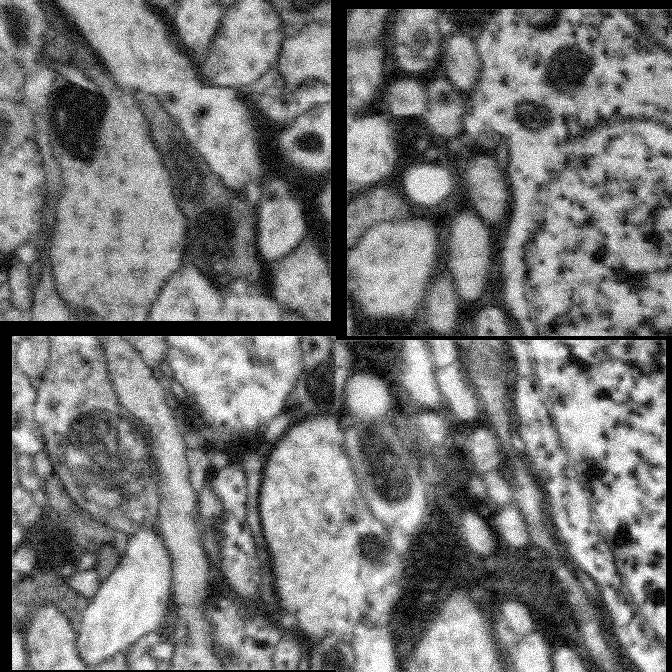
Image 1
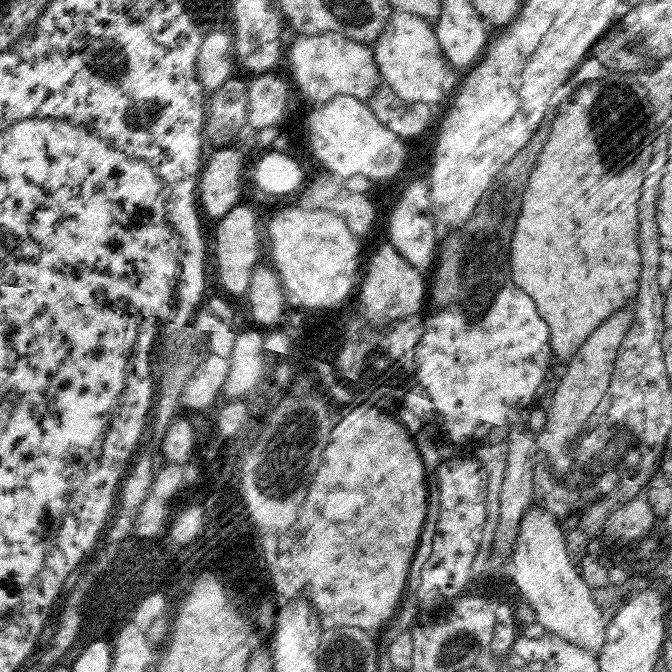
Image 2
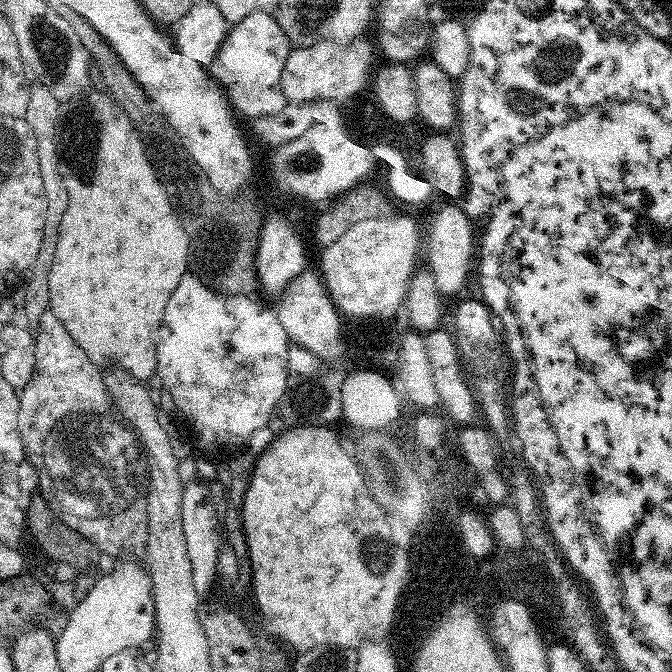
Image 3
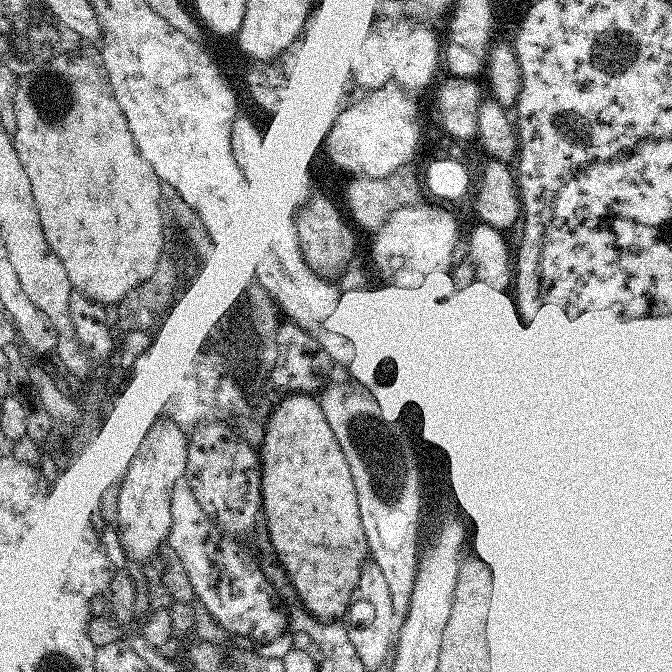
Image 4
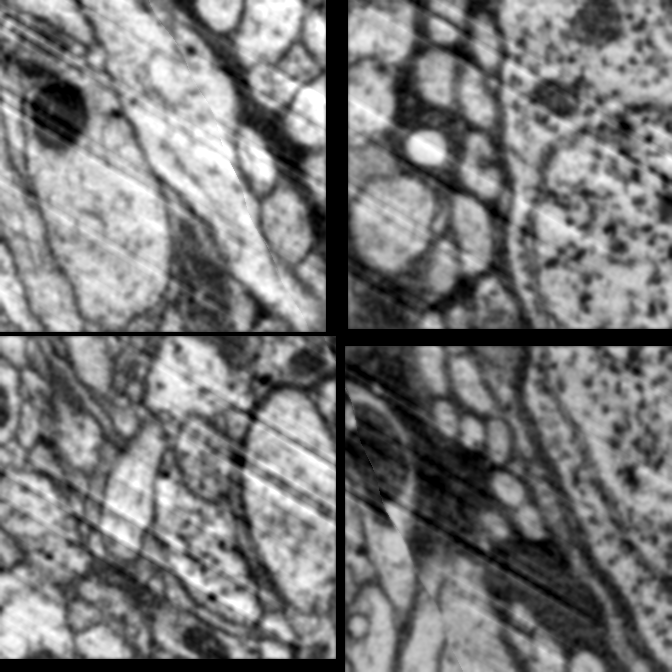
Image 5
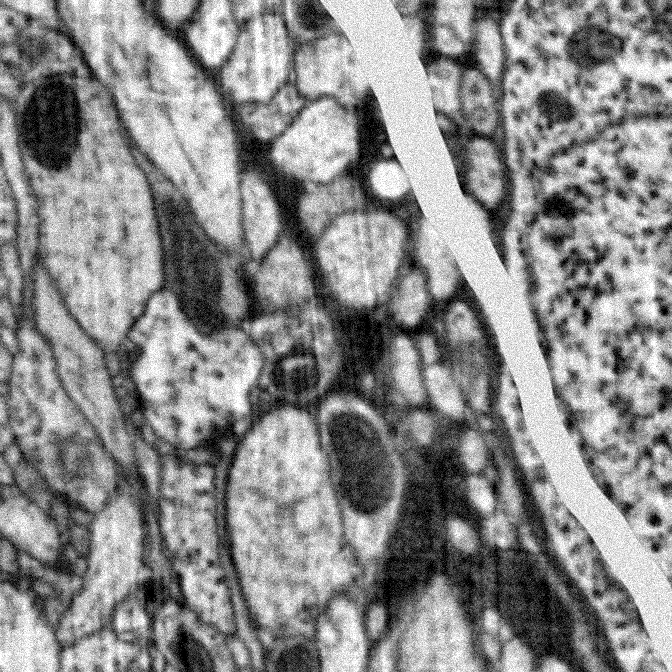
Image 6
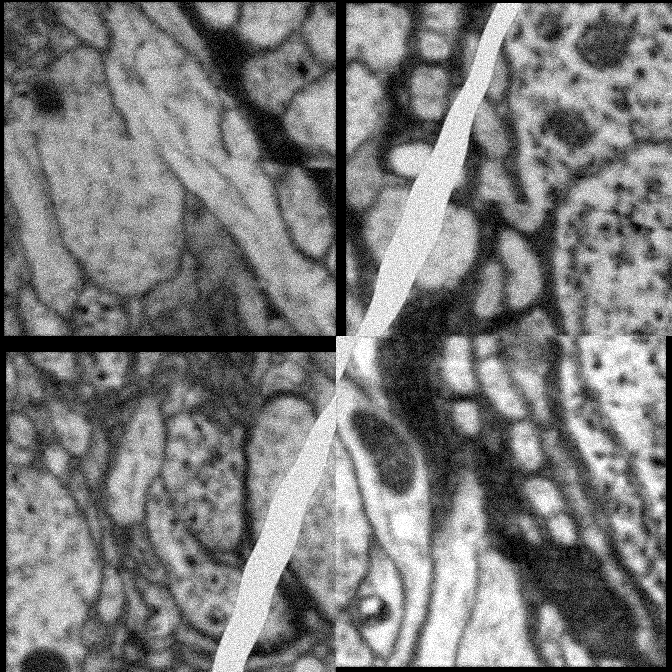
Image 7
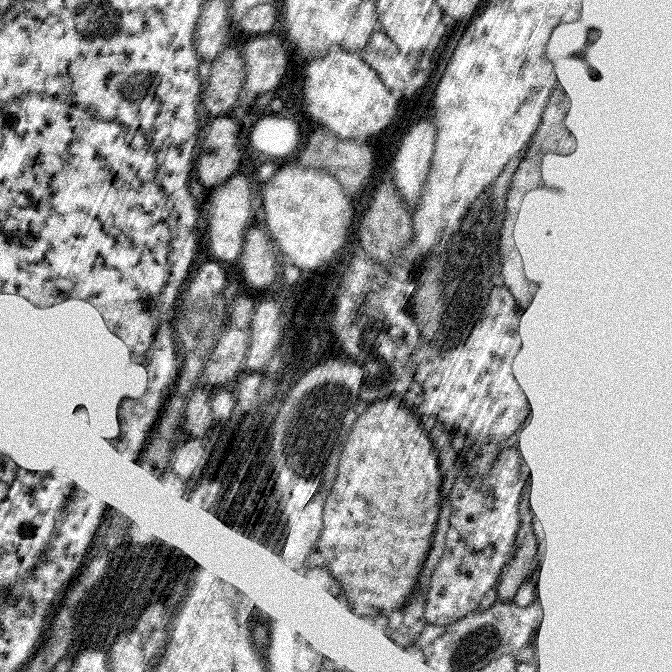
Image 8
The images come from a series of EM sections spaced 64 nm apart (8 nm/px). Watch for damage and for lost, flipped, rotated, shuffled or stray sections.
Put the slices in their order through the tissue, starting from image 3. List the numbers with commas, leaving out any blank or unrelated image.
3, 1, 2, 6, 8, 5, 4, 7

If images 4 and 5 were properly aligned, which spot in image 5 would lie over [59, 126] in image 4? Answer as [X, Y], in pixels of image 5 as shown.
[66, 140]

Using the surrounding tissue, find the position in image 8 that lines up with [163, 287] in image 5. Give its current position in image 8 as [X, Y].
[507, 279]

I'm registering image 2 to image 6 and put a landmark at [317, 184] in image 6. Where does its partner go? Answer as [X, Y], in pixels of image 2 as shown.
[349, 179]

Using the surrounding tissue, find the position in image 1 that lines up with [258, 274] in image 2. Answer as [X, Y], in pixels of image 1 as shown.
[454, 281]

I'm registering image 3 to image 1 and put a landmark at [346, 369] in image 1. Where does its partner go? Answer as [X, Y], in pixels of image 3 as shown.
[348, 370]

